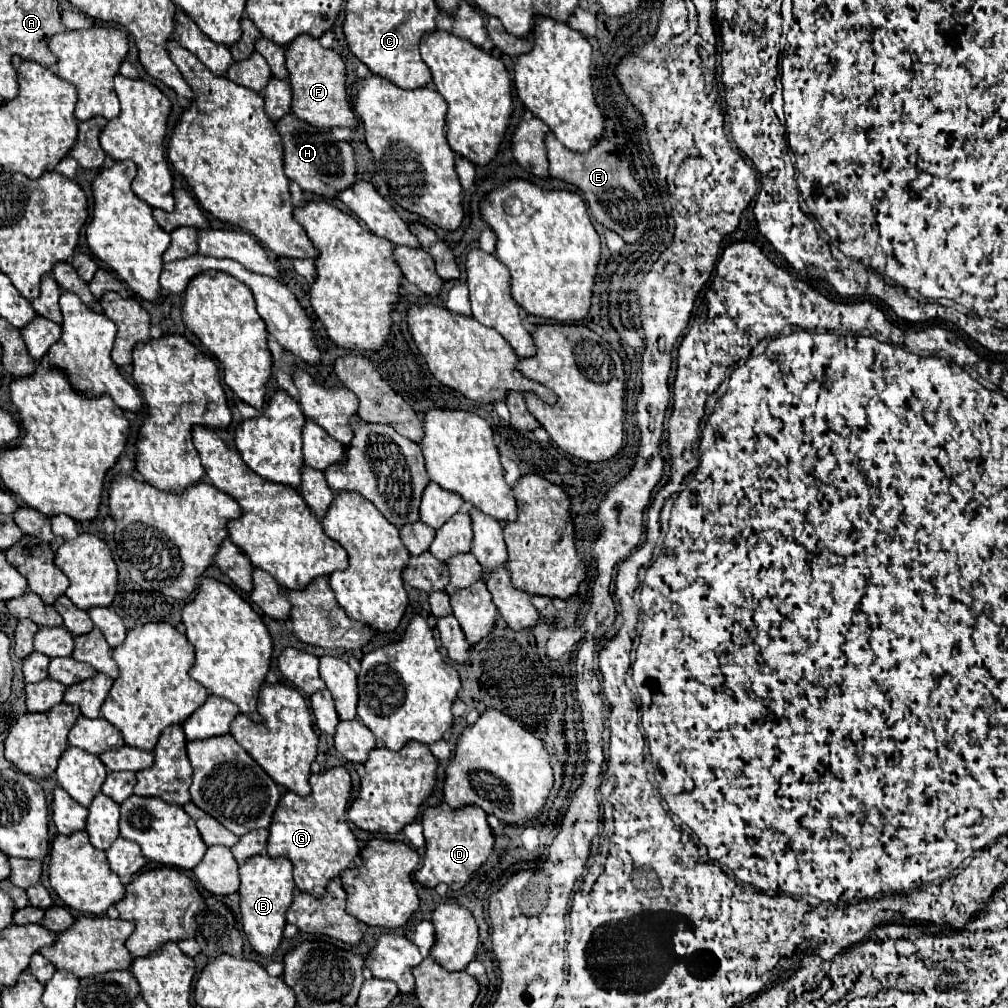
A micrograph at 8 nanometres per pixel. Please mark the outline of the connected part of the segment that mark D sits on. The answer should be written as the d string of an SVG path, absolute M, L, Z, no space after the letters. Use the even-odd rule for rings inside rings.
M476 805L462 809L430 807L422 817L424 837L426 837L426 855L422 867L416 871L416 881L424 887L436 887L438 883L446 883L450 889L458 891L466 887L472 875L488 861L494 849L494 835L488 825L486 813Z

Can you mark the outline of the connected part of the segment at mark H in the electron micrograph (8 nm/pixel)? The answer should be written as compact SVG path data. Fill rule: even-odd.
M294 113L276 121L276 129L284 141L284 169L288 179L296 181L302 191L320 195L324 201L336 199L342 189L354 185L356 179L356 159L354 149L346 141L334 139L334 135L326 129L318 129L298 117Z

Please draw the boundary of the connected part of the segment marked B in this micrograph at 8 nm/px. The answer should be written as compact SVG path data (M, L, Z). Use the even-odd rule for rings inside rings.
M268 855L250 857L246 863L240 865L240 881L242 881L240 885L242 929L252 949L262 957L270 957L282 941L282 933L286 925L286 911L294 895L292 863L286 857L278 857L278 859L272 859Z

